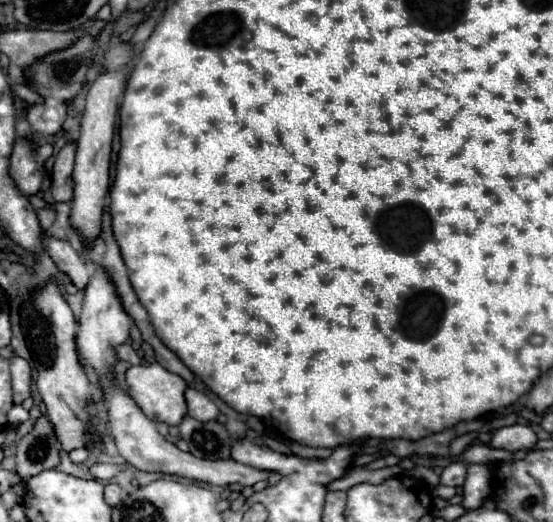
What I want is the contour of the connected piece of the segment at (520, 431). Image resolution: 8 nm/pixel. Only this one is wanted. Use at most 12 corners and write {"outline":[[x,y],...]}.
{"outline":[[521,424],[499,428],[489,446],[509,452],[533,448],[535,432]]}

